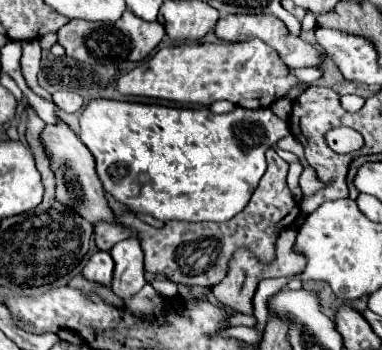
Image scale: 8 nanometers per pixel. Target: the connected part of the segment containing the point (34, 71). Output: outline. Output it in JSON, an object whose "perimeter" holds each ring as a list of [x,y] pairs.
{"perimeter":[[[23,41],[23,55],[21,55],[21,70],[27,84],[35,93],[43,95],[45,99],[51,99],[51,95],[41,89],[38,84],[39,61],[41,61],[41,47],[39,41]]]}

